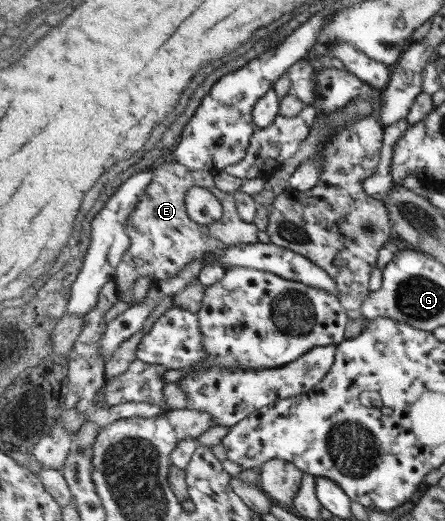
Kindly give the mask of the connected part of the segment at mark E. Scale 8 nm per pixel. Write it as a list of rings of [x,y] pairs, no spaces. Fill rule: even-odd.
[[[177,160],[164,163],[154,169],[155,177],[148,185],[144,196],[128,219],[130,248],[124,253],[124,259],[118,266],[116,284],[120,297],[130,291],[142,277],[154,277],[156,281],[176,278],[180,272],[194,261],[202,261],[217,250],[225,250],[233,244],[258,243],[256,224],[241,219],[237,202],[233,196],[223,190],[217,190],[215,173],[204,170],[192,170]],[[195,186],[216,192],[224,205],[223,217],[214,224],[198,224],[187,211],[187,194]]]

